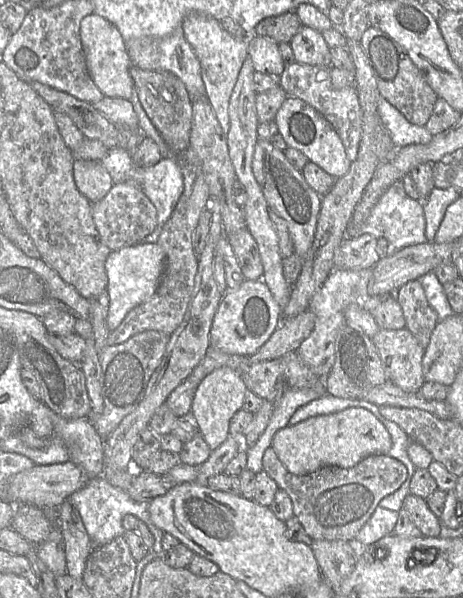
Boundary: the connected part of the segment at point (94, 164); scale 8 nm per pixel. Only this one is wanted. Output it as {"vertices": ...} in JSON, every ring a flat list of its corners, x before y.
{"vertices":[[75,160,76,187,91,203,103,199,113,187,113,180,101,161]]}

